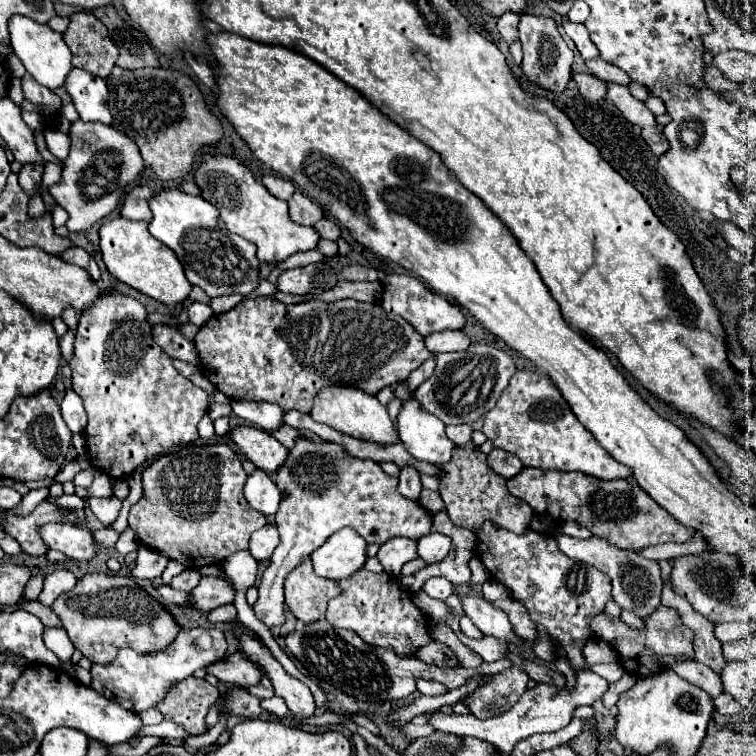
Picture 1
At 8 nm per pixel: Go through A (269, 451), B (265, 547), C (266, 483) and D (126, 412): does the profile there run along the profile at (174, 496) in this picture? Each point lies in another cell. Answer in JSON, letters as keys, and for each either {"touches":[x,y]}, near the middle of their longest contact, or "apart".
{"A":{"touches":[238,452]},"B":{"touches":[252,534]},"C":{"touches":[248,502]},"D":{"touches":[169,452]}}

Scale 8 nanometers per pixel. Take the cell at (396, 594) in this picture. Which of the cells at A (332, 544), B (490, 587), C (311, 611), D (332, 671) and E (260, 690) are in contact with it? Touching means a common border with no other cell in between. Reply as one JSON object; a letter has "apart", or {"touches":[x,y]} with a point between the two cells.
{"A":{"touches":[352,574]},"B":"apart","C":{"touches":[333,597]},"D":{"touches":[367,641]},"E":"apart"}

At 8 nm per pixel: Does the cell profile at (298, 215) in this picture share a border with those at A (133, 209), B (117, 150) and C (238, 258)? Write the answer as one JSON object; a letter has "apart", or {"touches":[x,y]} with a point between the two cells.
{"A":"apart","B":"apart","C":"apart"}

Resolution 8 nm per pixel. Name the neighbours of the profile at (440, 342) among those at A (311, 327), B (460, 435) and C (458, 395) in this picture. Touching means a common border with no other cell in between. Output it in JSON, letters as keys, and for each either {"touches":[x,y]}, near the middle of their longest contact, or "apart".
{"A":{"touches":[428,348]},"B":"apart","C":{"touches":[453,351]}}

